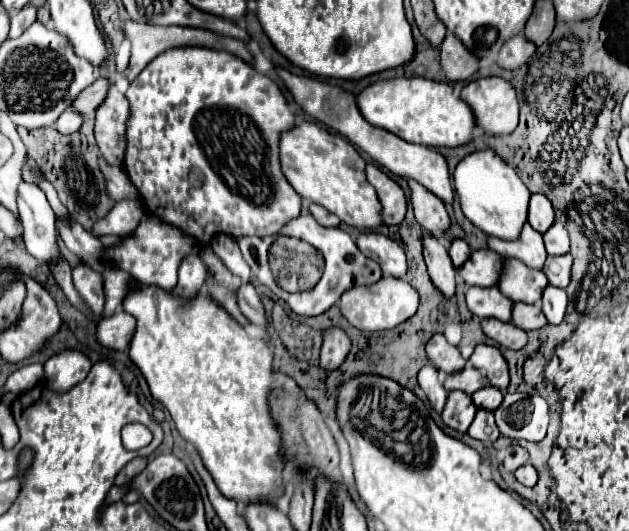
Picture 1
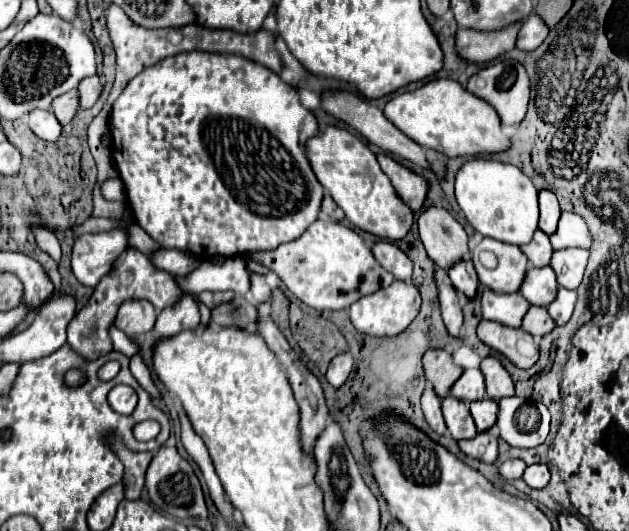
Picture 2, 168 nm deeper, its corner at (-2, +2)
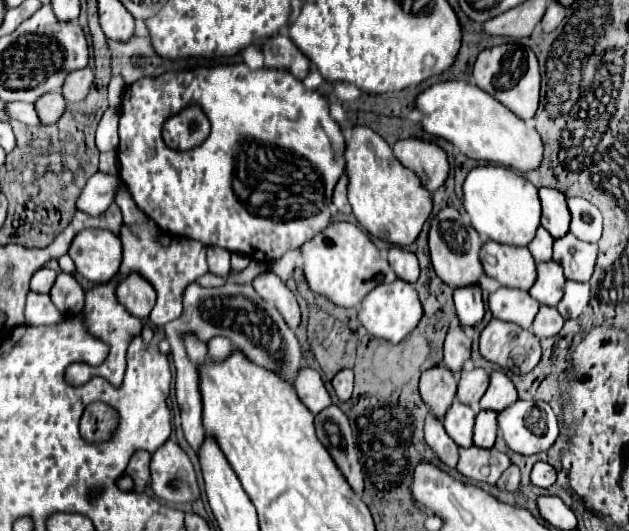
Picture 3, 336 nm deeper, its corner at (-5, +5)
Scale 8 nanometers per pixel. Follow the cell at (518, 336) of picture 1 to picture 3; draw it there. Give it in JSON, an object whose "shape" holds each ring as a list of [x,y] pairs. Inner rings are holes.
{"shape":[[[492,318],[480,334],[480,352],[514,374],[526,374],[540,362],[540,340],[530,330]]]}

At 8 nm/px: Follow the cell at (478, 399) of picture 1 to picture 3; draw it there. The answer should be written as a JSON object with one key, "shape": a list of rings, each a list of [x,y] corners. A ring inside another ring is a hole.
{"shape":[[[480,410],[476,416],[476,426],[474,426],[474,444],[482,448],[492,448],[498,432],[498,420],[496,412],[490,410]]]}

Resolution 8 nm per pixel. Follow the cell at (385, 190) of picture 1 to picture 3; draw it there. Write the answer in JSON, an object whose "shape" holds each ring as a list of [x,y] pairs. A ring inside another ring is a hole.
{"shape":[[[410,138],[396,142],[392,152],[404,168],[410,168],[422,180],[422,186],[428,192],[436,192],[436,188],[440,188],[448,178],[446,152],[436,144]]]}

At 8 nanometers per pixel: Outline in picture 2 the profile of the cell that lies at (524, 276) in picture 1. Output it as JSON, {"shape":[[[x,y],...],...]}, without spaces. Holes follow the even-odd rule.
{"shape":[[[551,267],[541,269],[529,269],[521,287],[521,295],[531,305],[543,305],[547,307],[557,297],[557,279],[553,275]]]}

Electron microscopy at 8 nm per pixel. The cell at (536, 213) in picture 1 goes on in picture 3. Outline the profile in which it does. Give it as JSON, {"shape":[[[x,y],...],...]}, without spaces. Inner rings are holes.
{"shape":[[[540,188],[542,202],[542,226],[552,238],[562,238],[568,232],[570,212],[566,208],[566,196],[554,188]]]}

